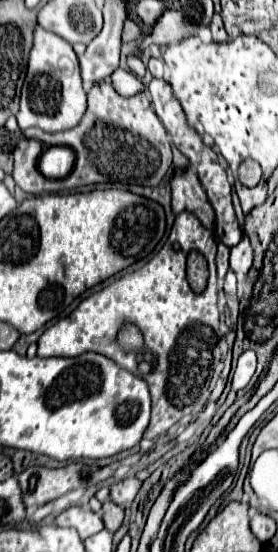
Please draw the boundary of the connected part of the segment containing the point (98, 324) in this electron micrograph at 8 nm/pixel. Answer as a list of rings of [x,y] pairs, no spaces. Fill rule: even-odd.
[[[195,218],[195,222],[179,222],[179,226],[173,226],[173,228],[171,228],[171,234],[169,234],[169,240],[165,242],[165,246],[163,246],[163,248],[161,248],[161,250],[159,250],[159,252],[157,252],[157,254],[155,254],[155,256],[153,256],[153,258],[151,258],[151,260],[149,260],[149,262],[147,262],[147,264],[145,264],[143,268],[139,268],[139,270],[135,270],[135,272],[129,272],[129,274],[125,274],[125,276],[121,276],[119,280],[115,280],[115,282],[113,282],[113,284],[109,284],[107,288],[103,288],[103,290],[99,290],[99,292],[95,292],[95,294],[91,294],[91,296],[87,296],[87,298],[85,298],[85,300],[83,300],[83,302],[81,302],[81,304],[79,304],[79,306],[77,306],[77,308],[75,308],[75,310],[73,310],[73,312],[71,312],[71,314],[69,314],[67,318],[63,318],[63,320],[59,320],[59,322],[55,322],[55,324],[53,324],[51,328],[47,328],[47,330],[45,330],[43,334],[41,334],[41,338],[39,338],[39,342],[37,342],[37,344],[39,344],[39,350],[37,350],[37,356],[43,356],[43,358],[45,358],[45,356],[69,356],[69,358],[71,358],[71,356],[79,356],[79,354],[83,354],[83,352],[89,352],[89,350],[91,350],[91,352],[99,352],[99,354],[105,354],[107,358],[111,358],[113,362],[117,362],[117,364],[119,364],[121,368],[125,368],[125,370],[129,370],[129,372],[133,372],[133,374],[137,374],[137,376],[143,376],[143,380],[145,380],[145,382],[149,384],[149,390],[151,390],[151,400],[153,400],[153,408],[151,408],[151,424],[149,424],[149,428],[147,428],[147,432],[145,432],[145,438],[153,438],[153,440],[155,440],[155,438],[159,438],[161,434],[165,434],[165,432],[167,432],[167,430],[169,430],[169,428],[171,428],[171,426],[173,426],[175,422],[179,422],[179,420],[181,420],[181,418],[183,418],[183,416],[185,416],[185,414],[189,412],[189,410],[185,410],[185,408],[189,408],[191,404],[195,404],[195,400],[199,398],[199,394],[201,394],[201,390],[203,390],[203,386],[205,386],[205,380],[209,378],[209,370],[211,370],[211,362],[213,362],[213,348],[217,346],[217,342],[219,342],[219,336],[221,336],[221,334],[219,334],[219,310],[217,307],[218,291],[219,291],[217,286],[217,267],[216,267],[217,242],[215,242],[215,246],[210,246],[211,242],[213,242],[213,240],[211,240],[212,238],[213,238],[213,232],[209,232],[209,230],[207,230],[207,228],[205,228],[205,226],[203,226],[203,224],[199,222],[199,218]],[[195,242],[209,242],[209,244],[206,244],[204,249],[204,255],[206,257],[207,264],[208,264],[209,278],[208,278],[207,288],[205,288],[205,292],[203,292],[203,294],[195,294],[195,292],[193,292],[193,290],[189,288],[189,284],[187,284],[187,278],[185,278],[185,260],[187,260],[187,256],[189,256],[189,252],[197,248],[197,244],[195,244]],[[125,324],[133,324],[133,326],[137,326],[137,328],[139,328],[139,332],[143,334],[143,348],[139,348],[139,350],[131,350],[131,352],[125,352],[125,350],[123,350],[123,348],[119,346],[119,340],[117,340],[117,336],[119,336],[119,332],[121,332],[121,328],[123,328]],[[139,366],[153,366],[153,370],[151,370],[149,374],[139,374]]]

